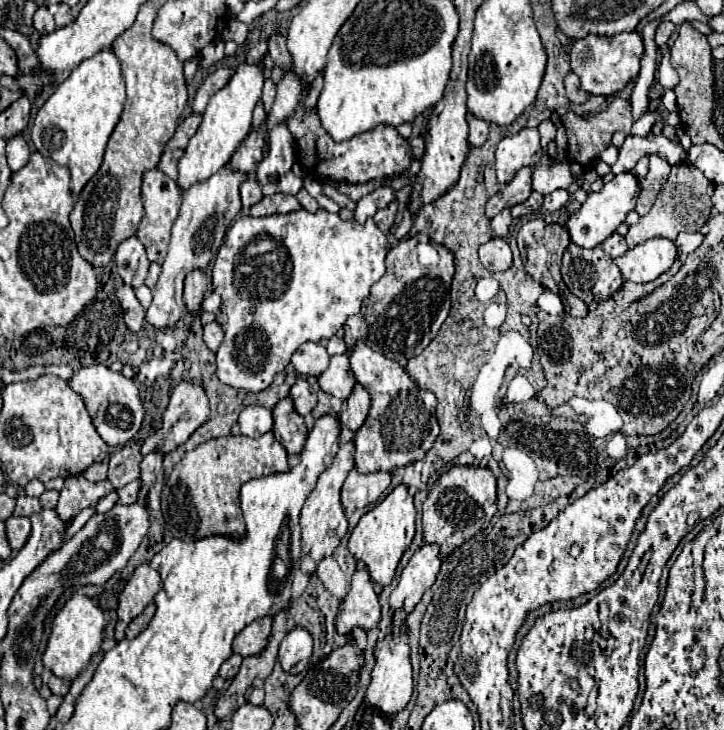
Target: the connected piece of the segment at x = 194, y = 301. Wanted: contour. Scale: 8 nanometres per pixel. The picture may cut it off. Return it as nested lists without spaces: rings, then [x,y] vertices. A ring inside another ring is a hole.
[[[194,270],[192,274],[188,274],[184,284],[184,302],[188,312],[192,314],[202,312],[202,300],[204,300],[206,288],[208,288],[208,278],[202,270]]]

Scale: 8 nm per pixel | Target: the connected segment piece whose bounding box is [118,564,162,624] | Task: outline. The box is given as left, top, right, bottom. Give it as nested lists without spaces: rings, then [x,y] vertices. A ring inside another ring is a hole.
[[[140,564],[118,598],[118,618],[128,624],[154,600],[160,590],[160,574],[150,568],[150,564]]]

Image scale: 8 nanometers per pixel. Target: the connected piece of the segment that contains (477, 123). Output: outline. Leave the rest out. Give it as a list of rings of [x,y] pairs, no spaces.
[[[468,114],[468,126],[470,126],[470,146],[482,146],[488,138],[488,122],[480,120],[480,118],[472,118],[472,114]]]

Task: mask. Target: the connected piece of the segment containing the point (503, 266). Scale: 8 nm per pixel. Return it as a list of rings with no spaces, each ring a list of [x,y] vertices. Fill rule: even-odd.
[[[490,238],[480,246],[480,260],[486,270],[502,272],[512,266],[512,250],[504,238]]]

